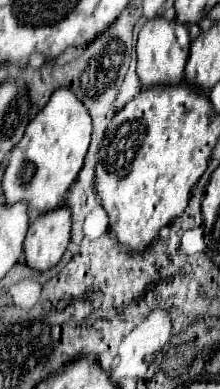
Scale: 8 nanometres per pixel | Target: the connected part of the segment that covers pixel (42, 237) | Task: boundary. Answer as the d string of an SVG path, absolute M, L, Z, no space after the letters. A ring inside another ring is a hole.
M58 206L50 212L40 214L30 224L24 242L26 264L34 270L48 270L58 264L70 242L70 228L72 214L68 206Z

